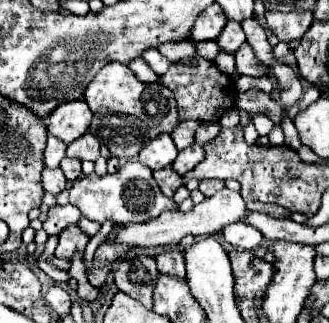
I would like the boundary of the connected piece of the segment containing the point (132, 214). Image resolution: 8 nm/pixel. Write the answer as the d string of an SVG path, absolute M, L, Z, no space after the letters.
M126 162L116 174L104 176L82 176L70 186L70 204L78 206L80 212L94 222L146 222L156 218L160 212L170 210L170 198L166 198L156 182L148 176L148 166L142 162Z

